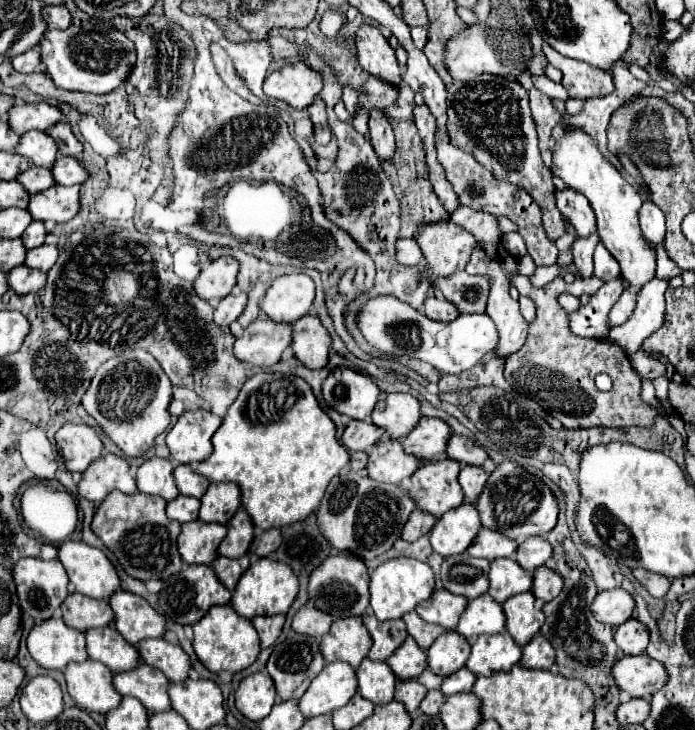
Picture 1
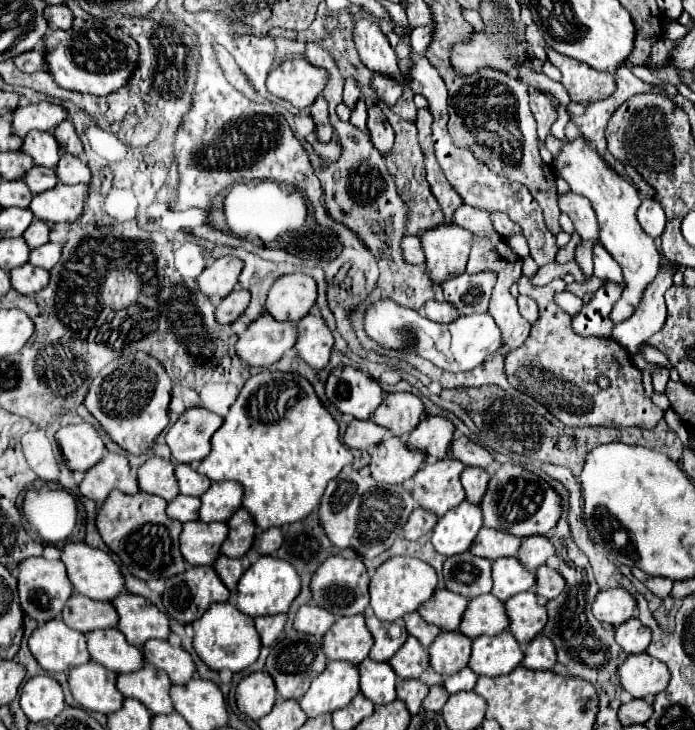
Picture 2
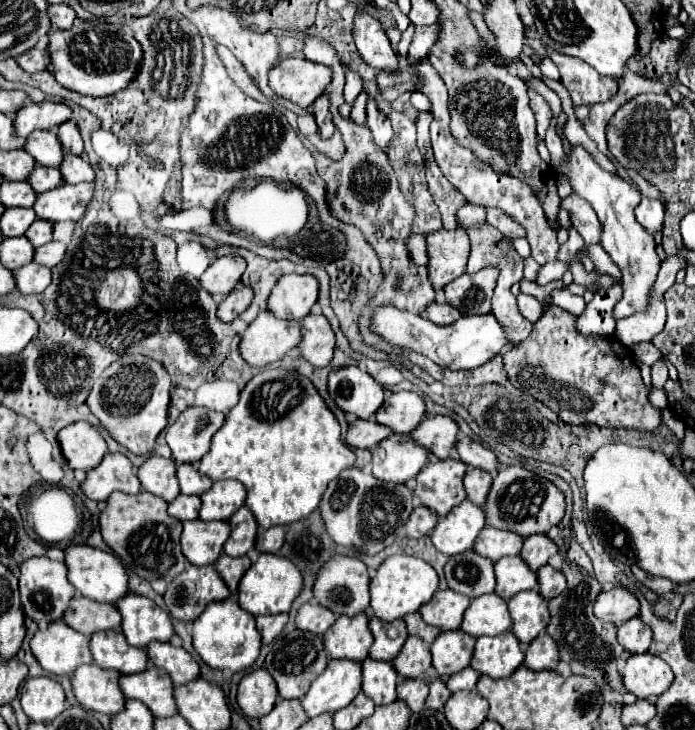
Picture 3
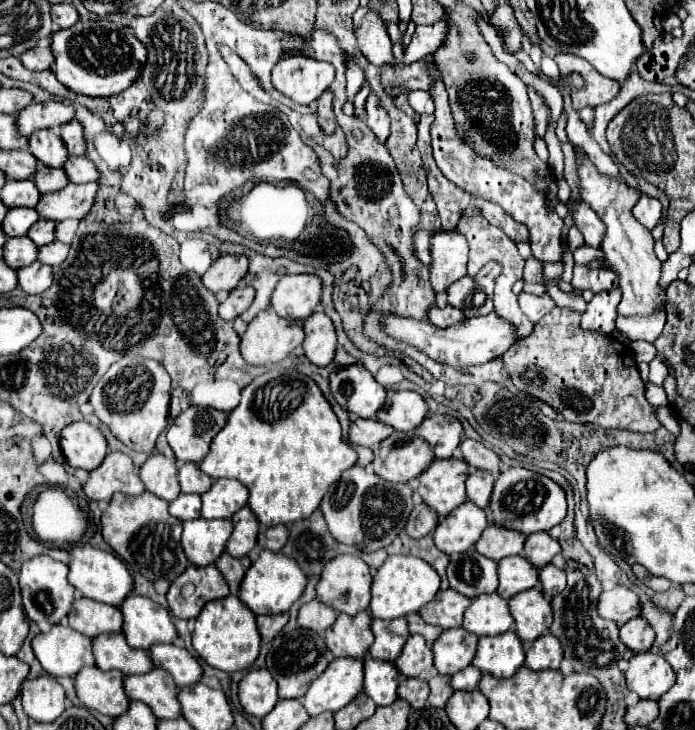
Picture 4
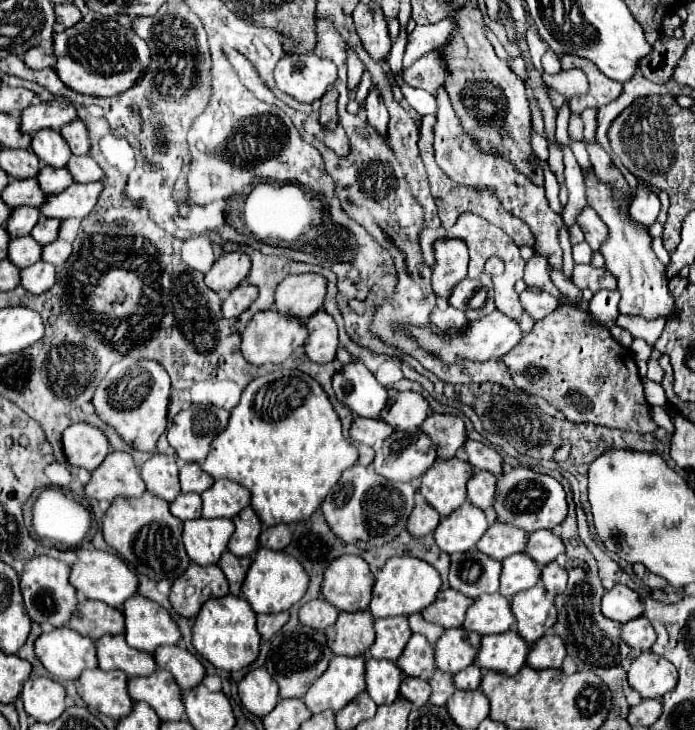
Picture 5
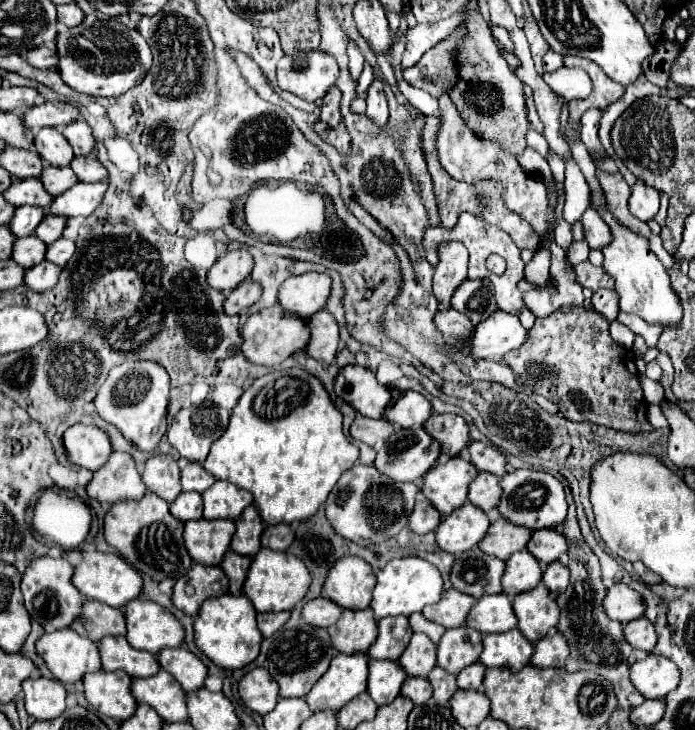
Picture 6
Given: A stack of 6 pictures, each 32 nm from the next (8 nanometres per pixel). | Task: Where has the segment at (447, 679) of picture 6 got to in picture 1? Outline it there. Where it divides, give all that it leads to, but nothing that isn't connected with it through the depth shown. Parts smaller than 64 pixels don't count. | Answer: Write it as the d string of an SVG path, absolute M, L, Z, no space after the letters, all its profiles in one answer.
M430 690L426 694L426 698L422 700L422 704L420 704L420 710L424 714L438 714L440 706L444 704L444 700L446 700L446 696L444 696L442 690Z

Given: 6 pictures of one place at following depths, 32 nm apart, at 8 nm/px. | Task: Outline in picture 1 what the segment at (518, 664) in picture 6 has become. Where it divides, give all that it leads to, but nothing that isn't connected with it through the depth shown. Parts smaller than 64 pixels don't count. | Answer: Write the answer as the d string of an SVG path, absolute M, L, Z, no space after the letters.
M504 630L494 636L478 636L472 642L472 652L466 668L476 676L492 676L496 672L508 672L522 658L520 646Z

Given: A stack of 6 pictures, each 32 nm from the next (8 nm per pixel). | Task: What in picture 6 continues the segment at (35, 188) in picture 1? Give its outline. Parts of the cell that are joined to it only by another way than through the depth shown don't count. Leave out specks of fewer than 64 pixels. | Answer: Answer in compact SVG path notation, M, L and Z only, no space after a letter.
M44 166L42 172L42 184L52 192L52 196L60 196L68 188L72 188L78 182L78 176L72 172L70 166L56 168L56 166Z

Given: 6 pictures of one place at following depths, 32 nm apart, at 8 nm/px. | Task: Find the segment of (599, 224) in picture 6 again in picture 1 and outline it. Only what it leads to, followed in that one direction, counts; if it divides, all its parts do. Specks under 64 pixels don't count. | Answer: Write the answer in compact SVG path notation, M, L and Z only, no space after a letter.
M566 188L562 192L556 192L556 204L558 210L566 214L568 220L576 226L578 236L588 238L596 234L596 216L592 212L588 198L580 196L578 192L572 192L572 188Z

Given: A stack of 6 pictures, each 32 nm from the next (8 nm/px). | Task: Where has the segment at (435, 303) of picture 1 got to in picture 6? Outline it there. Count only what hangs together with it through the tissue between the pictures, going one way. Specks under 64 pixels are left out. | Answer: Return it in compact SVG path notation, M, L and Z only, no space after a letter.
M454 308L438 310L434 316L434 322L438 330L444 334L444 338L454 344L466 344L474 330L472 320L468 320L468 316L464 316L462 312L456 312Z

